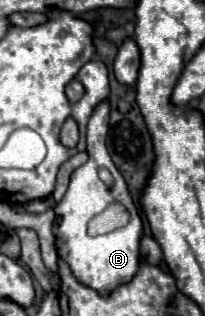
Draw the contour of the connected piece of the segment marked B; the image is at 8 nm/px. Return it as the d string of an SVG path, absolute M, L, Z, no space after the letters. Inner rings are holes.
M101 102L95 110L95 114L89 120L87 126L87 162L81 164L77 170L71 174L69 188L59 204L55 204L55 214L57 214L57 230L55 230L55 248L59 258L71 268L73 276L77 282L83 286L93 288L99 294L109 294L113 292L119 284L129 284L133 276L139 272L141 256L139 256L139 246L143 238L143 220L141 214L125 186L125 180L121 172L115 168L107 148L105 148L105 136L107 136L107 106L109 102ZM103 170L111 176L109 180L103 180ZM111 202L121 202L125 210L129 212L131 220L127 226L117 228L109 234L103 236L89 236L87 234L87 224L91 218L101 214Z

